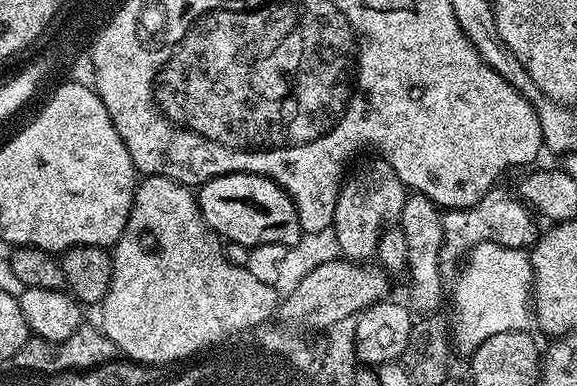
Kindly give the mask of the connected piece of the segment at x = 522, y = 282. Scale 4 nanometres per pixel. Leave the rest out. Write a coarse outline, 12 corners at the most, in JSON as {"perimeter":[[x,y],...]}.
{"perimeter":[[491,241],[458,273],[464,353],[493,334],[532,327],[533,273],[524,249]]}

